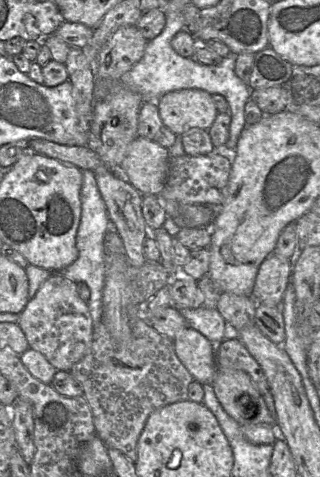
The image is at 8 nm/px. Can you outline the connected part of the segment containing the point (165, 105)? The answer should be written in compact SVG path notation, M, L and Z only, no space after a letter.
M200 89L171 91L156 102L164 126L177 136L192 129L209 130L219 113L213 95Z

